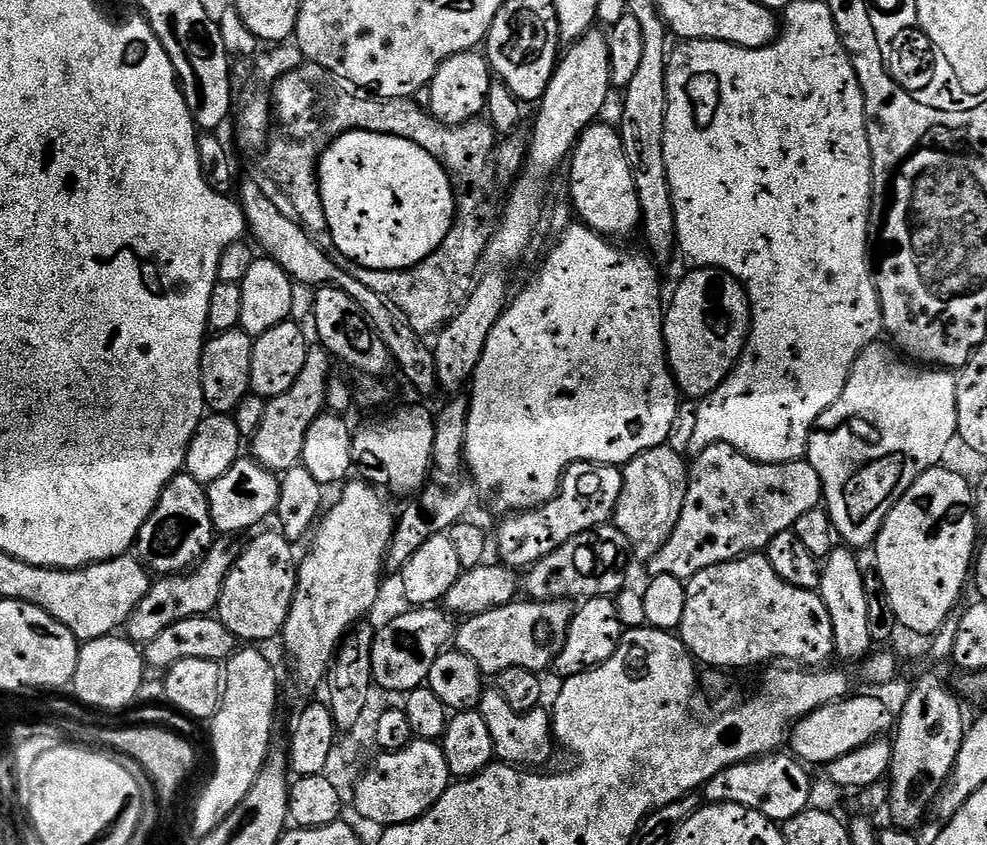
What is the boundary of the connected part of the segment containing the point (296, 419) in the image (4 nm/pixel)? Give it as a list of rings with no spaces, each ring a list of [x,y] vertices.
[[[316,346],[309,351],[306,366],[298,374],[298,382],[286,390],[286,394],[271,397],[264,405],[262,426],[250,438],[252,444],[251,459],[263,466],[268,472],[283,474],[295,464],[301,463],[302,446],[306,442],[306,430],[325,411],[324,395],[328,389],[330,357],[323,347]]]

